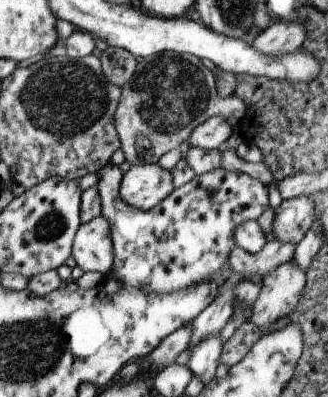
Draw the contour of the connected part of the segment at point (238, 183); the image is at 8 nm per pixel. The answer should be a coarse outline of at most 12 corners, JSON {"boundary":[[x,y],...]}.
{"boundary":[[217,168],[149,211],[97,174],[110,272],[158,294],[225,275],[267,187]]}

